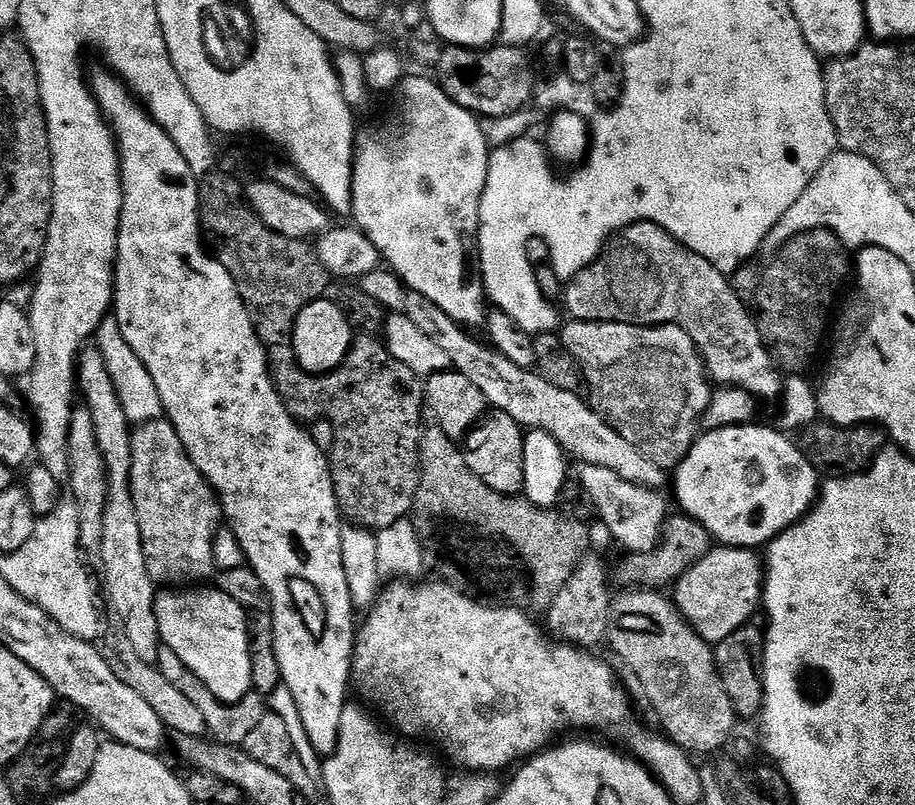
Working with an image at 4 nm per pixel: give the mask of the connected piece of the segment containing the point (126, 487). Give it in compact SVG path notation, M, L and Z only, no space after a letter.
M129 481L115 483L114 490L115 493L117 490L118 498L109 501L106 508L103 552L100 561L101 567L104 566L108 588L106 596L108 602L115 603L120 614L124 616L128 638L133 643L138 657L146 663L157 665L162 647L160 624L156 614L158 588L150 576L139 520L134 522L128 520L135 512Z

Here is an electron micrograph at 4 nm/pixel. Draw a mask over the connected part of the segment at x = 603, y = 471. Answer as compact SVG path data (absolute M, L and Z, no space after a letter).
M583 463L578 476L594 476L594 490L610 490L610 502L597 501L593 507L618 543L631 553L653 552L657 549L668 520L666 504L659 491L624 480L615 471L598 465Z

